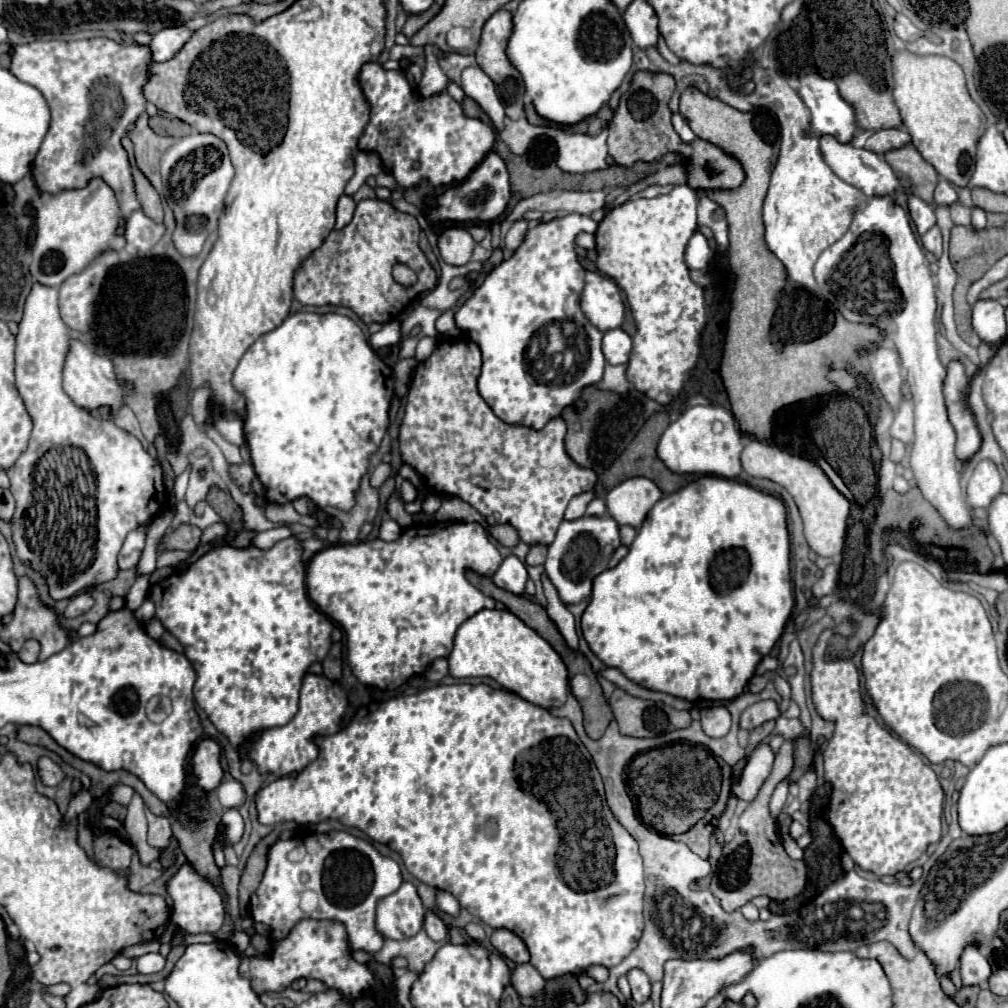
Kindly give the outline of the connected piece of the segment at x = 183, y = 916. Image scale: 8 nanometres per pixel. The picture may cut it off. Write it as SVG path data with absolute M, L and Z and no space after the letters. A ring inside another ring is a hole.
M184 862L178 866L178 870L168 878L166 890L172 898L172 922L178 924L181 929L189 934L215 933L224 924L224 900L214 888L214 884L198 874L190 862ZM182 920L192 920L192 922L182 922ZM190 924L190 926L188 926Z

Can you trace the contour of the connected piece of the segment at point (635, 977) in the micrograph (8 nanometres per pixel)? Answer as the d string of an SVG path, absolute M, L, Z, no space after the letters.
M632 970L630 972L630 988L632 988L632 998L634 1002L646 1002L650 996L650 980L644 972Z

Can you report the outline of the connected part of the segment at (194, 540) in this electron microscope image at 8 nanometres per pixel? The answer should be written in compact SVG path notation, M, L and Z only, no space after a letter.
M180 524L176 530L172 530L164 540L160 540L158 550L184 550L184 552L194 552L194 548L200 542L202 530L192 524Z

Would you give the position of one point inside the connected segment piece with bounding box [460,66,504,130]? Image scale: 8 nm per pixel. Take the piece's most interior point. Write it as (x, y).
(475, 83)

